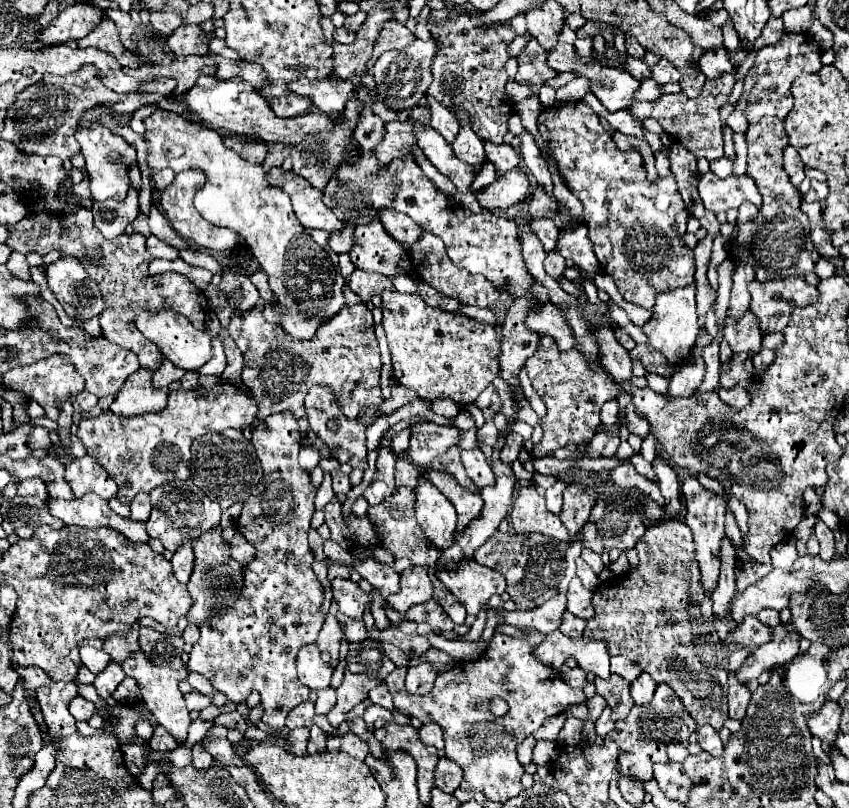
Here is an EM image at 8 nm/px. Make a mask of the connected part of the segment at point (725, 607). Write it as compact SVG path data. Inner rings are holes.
M723 537L723 543L721 543L721 573L719 573L717 589L711 595L713 597L713 611L723 623L729 621L729 605L735 597L735 569L733 569L735 559L737 559L737 555L735 555L733 543L727 537Z

